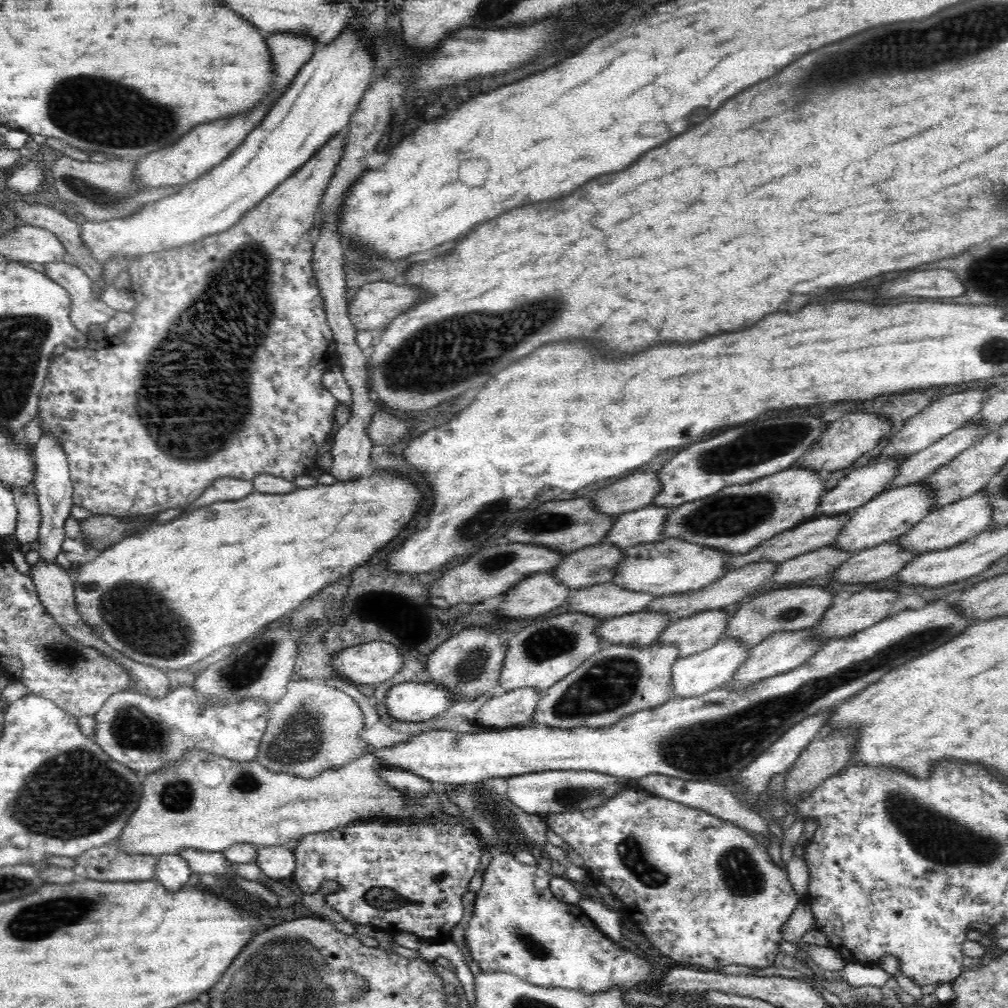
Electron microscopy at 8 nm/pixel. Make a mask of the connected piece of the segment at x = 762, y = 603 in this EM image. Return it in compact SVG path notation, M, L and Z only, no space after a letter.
M798 584L782 585L768 593L751 598L744 603L726 628L724 638L733 638L741 642L746 648L752 648L778 632L792 632L808 630L814 627L830 608L836 592L827 586L799 586Z

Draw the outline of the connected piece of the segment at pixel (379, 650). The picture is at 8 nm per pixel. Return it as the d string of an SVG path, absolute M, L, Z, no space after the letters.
M372 641L361 645L350 646L338 651L331 660L342 680L355 685L378 684L387 681L405 665L404 653L399 652L391 642Z

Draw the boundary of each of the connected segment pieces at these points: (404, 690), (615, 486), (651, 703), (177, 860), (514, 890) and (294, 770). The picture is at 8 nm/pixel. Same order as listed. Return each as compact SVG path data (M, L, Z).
M405 682L389 688L387 716L396 720L423 721L444 714L452 702L448 691L435 682Z
M657 471L638 472L593 492L591 500L596 511L614 517L652 505L660 490Z
M605 644L602 650L585 660L576 670L553 684L536 703L531 726L571 729L600 728L617 723L622 717L653 709L672 698L672 663L679 658L671 644L636 647L628 644Z
M178 853L158 856L155 878L170 891L177 891L187 884L192 874L189 862Z
M497 852L482 878L482 886L475 892L472 917L464 932L474 970L508 973L530 985L580 991L584 995L604 993L615 987L622 991L635 991L635 987L644 985L644 980L653 972L650 962L605 935L578 904L558 899L550 890L550 870L522 864L510 852Z
M297 678L290 681L286 694L269 710L268 724L259 744L257 762L272 772L287 772L296 776L315 777L326 769L338 769L358 760L372 749L360 738L364 715L358 703L340 689L326 685L324 680Z

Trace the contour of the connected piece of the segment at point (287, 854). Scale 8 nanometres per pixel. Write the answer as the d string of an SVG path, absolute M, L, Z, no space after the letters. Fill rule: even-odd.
M287 846L258 847L256 863L266 876L276 880L292 878L296 868L294 853Z

